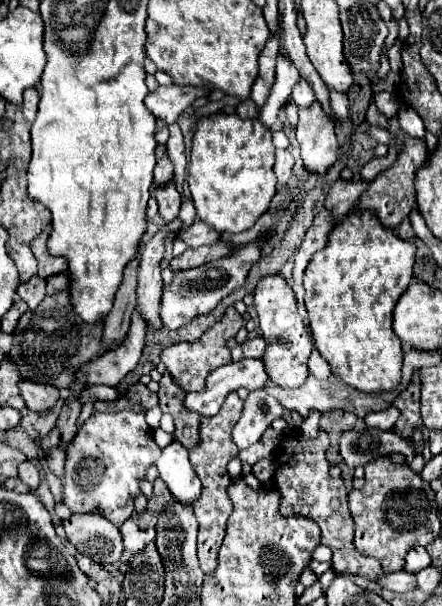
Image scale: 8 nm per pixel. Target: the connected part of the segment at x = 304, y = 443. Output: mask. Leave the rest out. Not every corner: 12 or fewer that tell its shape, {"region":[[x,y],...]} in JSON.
{"region":[[284,436],[272,478],[282,516],[322,530],[338,572],[378,576],[352,542],[344,480],[328,474],[330,436]]}

